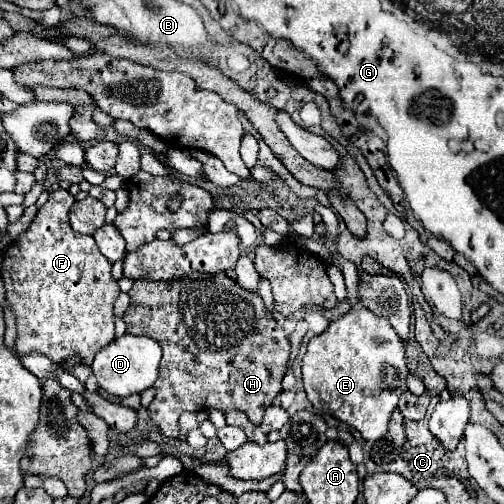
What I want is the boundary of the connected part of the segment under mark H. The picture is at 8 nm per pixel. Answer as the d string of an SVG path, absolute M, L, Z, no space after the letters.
M190 273L188 277L172 281L134 281L128 295L130 307L124 315L128 333L152 337L164 351L162 371L154 383L156 397L148 407L150 419L162 435L178 437L176 425L184 411L218 409L226 413L238 409L244 411L252 423L258 425L262 421L264 409L270 407L282 391L280 383L290 359L290 337L284 333L276 315L264 307L258 293L236 285L226 273Z

